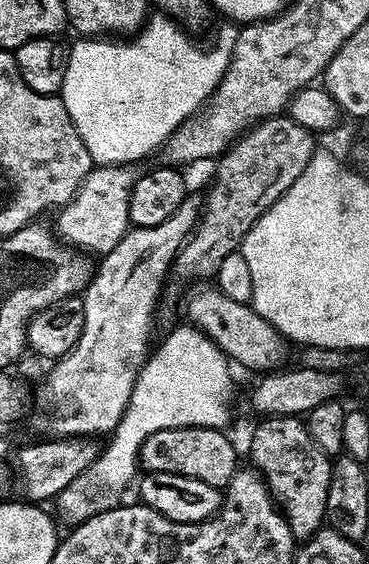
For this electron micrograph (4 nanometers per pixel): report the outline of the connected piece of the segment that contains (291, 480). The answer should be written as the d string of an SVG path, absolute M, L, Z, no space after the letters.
M275 416L262 419L260 423L253 432L253 445L249 448L253 455L252 467L260 472L277 507L285 513L285 520L291 526L295 539L298 542L310 540L327 524L325 511L333 460L323 450L319 450L304 419Z

